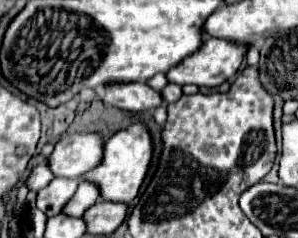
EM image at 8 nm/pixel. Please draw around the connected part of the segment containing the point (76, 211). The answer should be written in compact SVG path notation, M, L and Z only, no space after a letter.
M83 182L79 184L77 192L75 192L75 198L71 198L71 202L67 202L67 206L63 206L61 214L71 214L73 218L81 218L83 212L95 204L99 200L99 190L95 184L91 182Z

